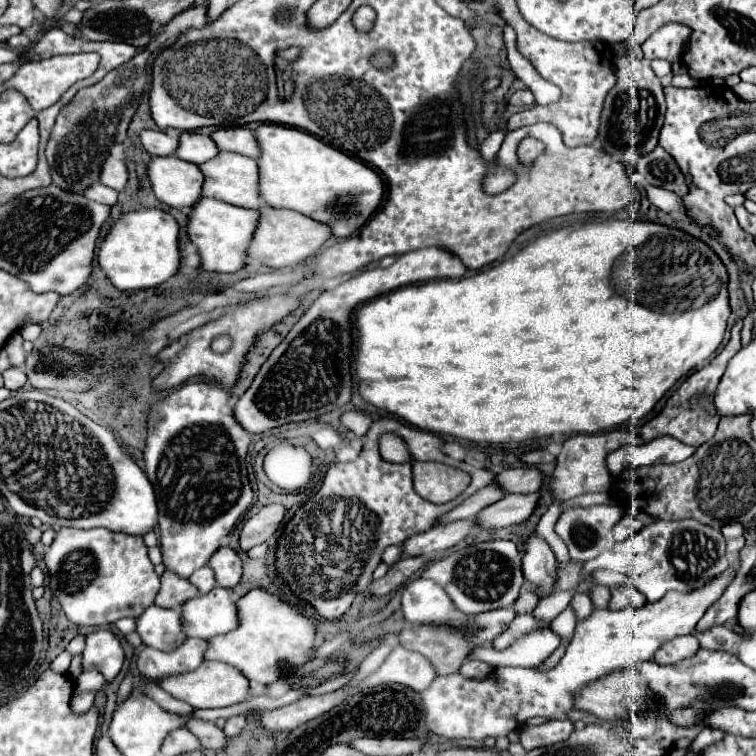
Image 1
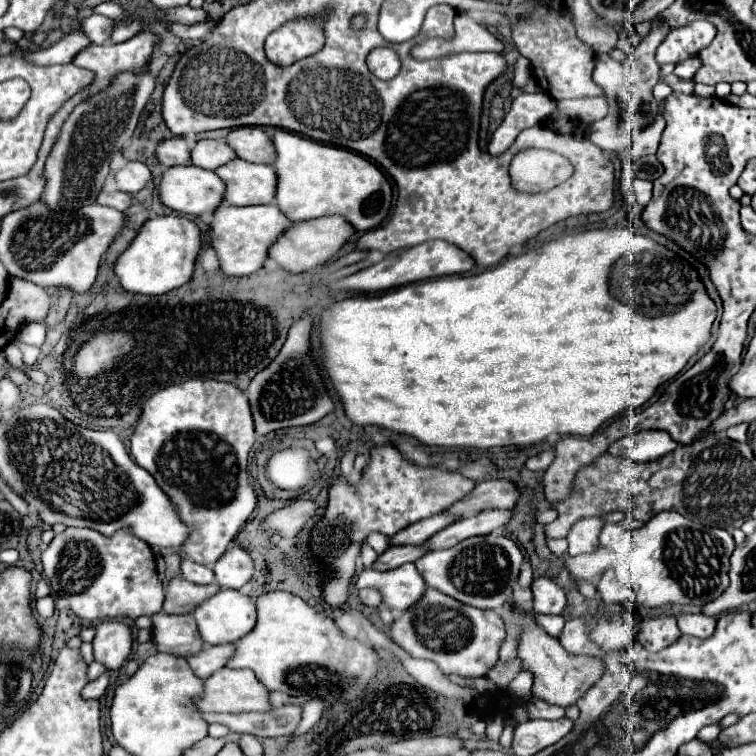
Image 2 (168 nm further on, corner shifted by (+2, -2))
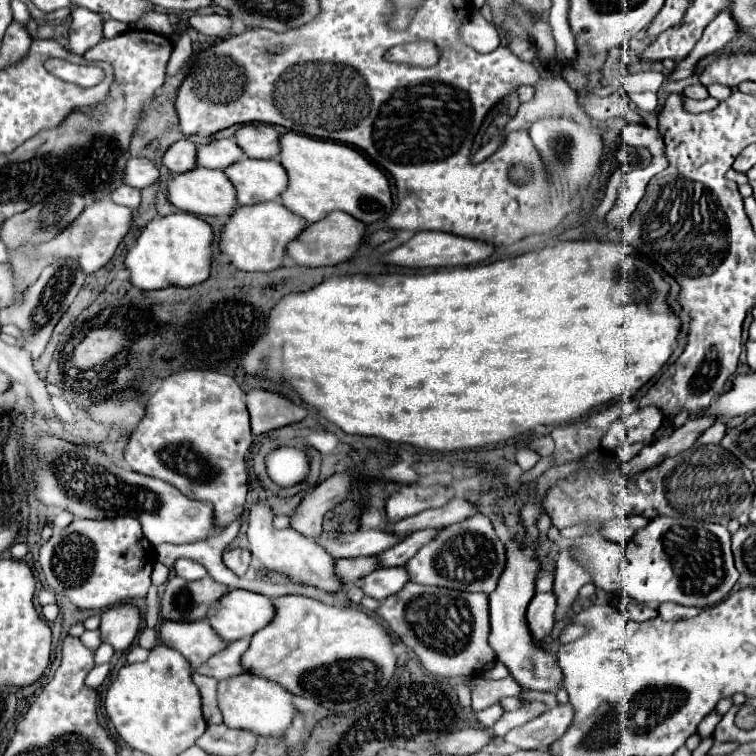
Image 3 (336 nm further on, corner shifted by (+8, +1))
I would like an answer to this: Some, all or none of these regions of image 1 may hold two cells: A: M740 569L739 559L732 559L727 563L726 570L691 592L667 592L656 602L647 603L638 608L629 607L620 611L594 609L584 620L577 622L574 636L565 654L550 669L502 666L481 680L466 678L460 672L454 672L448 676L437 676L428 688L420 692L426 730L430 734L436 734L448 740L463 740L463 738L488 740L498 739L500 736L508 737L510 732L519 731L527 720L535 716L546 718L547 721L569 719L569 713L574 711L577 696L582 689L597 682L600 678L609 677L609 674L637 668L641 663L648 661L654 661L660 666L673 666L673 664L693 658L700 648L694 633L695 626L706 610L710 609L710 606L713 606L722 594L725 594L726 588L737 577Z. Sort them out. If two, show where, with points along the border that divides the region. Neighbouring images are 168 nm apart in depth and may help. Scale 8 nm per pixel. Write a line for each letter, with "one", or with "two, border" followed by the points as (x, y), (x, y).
A: two, border (693, 632), (667, 641), (653, 655), (653, 660)

